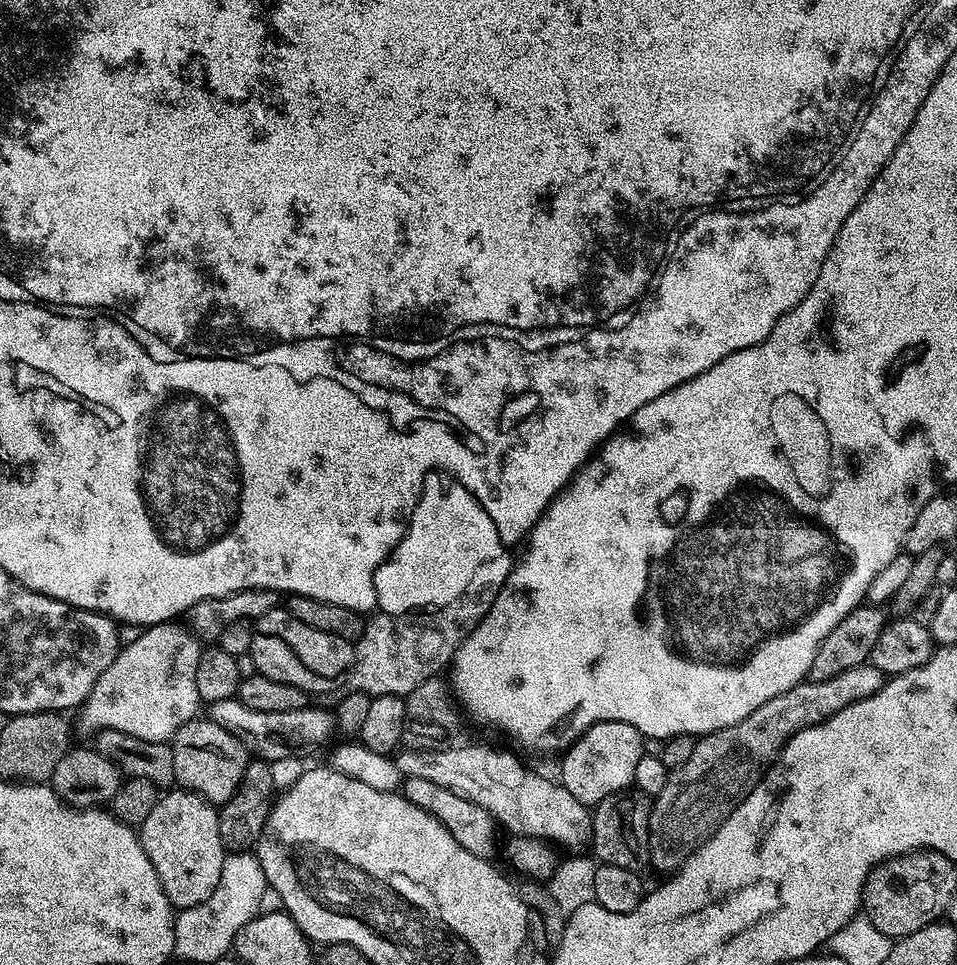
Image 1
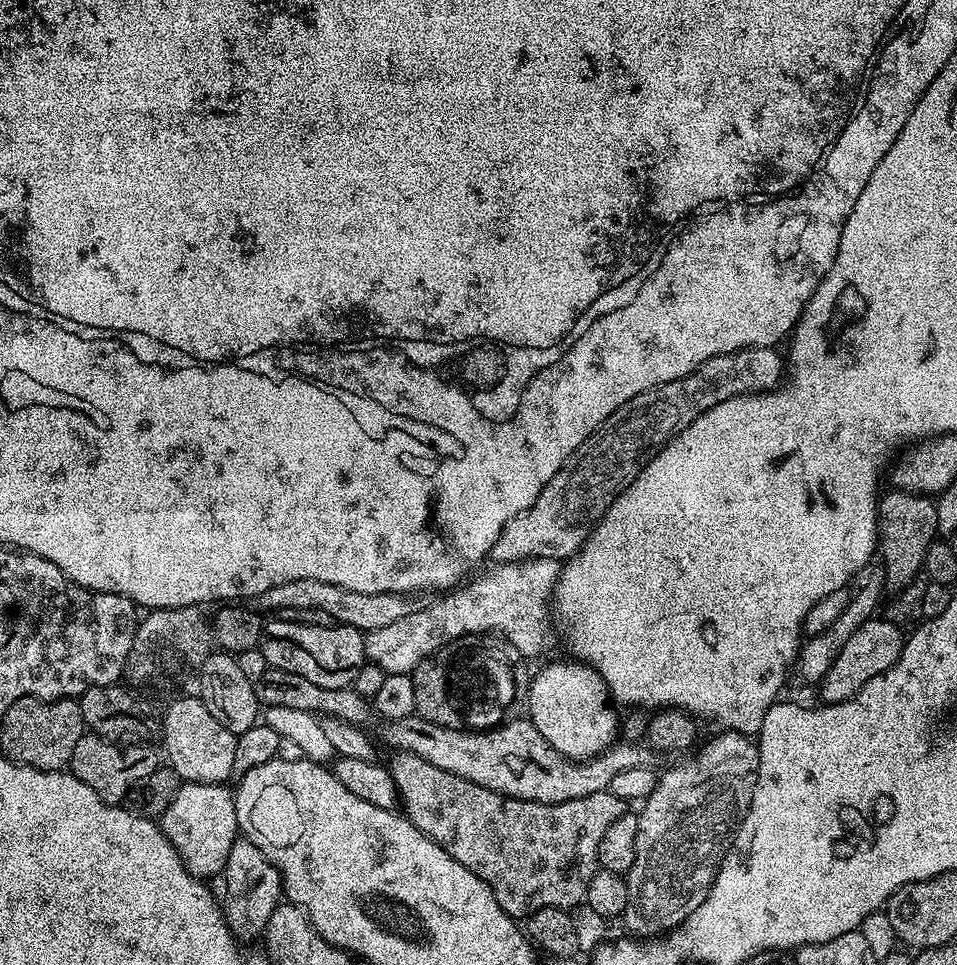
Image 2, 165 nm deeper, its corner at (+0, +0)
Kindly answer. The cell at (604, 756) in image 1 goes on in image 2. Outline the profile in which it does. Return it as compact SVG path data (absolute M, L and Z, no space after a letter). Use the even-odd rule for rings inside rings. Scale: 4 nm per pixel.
M575 659L548 664L532 680L528 688L528 712L533 726L562 754L571 760L589 760L605 752L617 739L616 712L610 705L606 682L589 664Z

